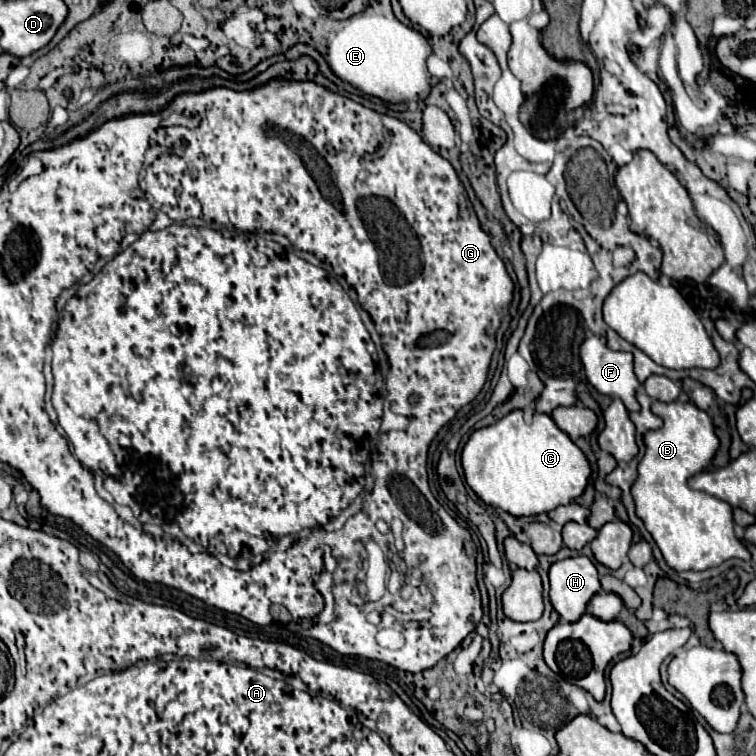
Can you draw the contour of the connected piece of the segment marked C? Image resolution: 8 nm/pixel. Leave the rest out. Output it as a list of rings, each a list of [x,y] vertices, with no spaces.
[[[515,409],[503,419],[495,421],[489,427],[477,429],[469,441],[465,443],[461,453],[461,463],[467,485],[475,491],[475,495],[485,505],[495,505],[507,513],[511,513],[511,505],[515,503],[515,517],[523,515],[539,515],[547,513],[559,505],[567,505],[577,499],[589,481],[591,467],[583,451],[563,433],[549,415],[533,413],[531,421],[525,421],[523,411]]]

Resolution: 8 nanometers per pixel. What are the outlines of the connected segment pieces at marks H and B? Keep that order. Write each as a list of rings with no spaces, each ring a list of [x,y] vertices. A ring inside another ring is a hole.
[[[569,557],[549,569],[551,603],[565,621],[579,621],[587,603],[601,591],[595,565],[587,557]]]
[[[653,401],[651,411],[663,419],[663,427],[645,433],[645,455],[639,461],[639,475],[631,487],[637,517],[655,539],[669,567],[677,571],[703,571],[737,557],[751,559],[751,553],[733,533],[731,505],[703,491],[689,489],[687,481],[713,459],[719,439],[705,411],[695,403]]]

